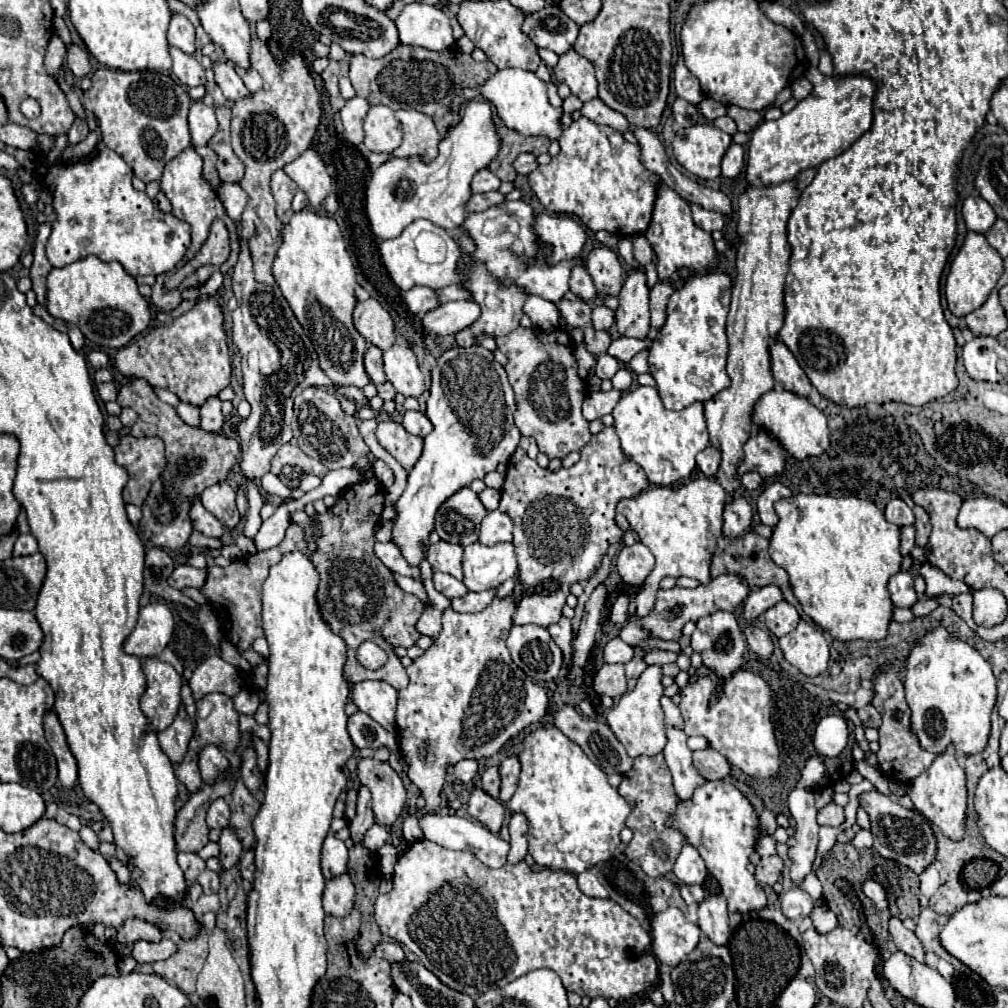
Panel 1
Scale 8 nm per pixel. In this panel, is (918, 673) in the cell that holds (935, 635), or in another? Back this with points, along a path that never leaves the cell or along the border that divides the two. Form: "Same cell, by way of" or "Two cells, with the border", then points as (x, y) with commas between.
Same cell, by way of (932, 670)

